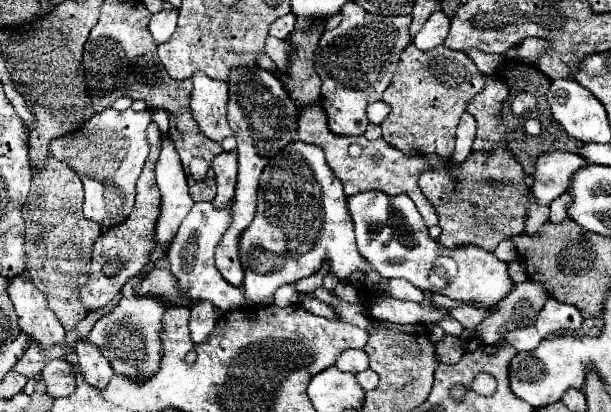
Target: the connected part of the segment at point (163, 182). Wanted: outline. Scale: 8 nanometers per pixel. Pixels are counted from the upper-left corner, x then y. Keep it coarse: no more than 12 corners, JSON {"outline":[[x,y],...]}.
{"outline":[[169,135],[155,163],[161,215],[155,239],[169,245],[193,207]]}

